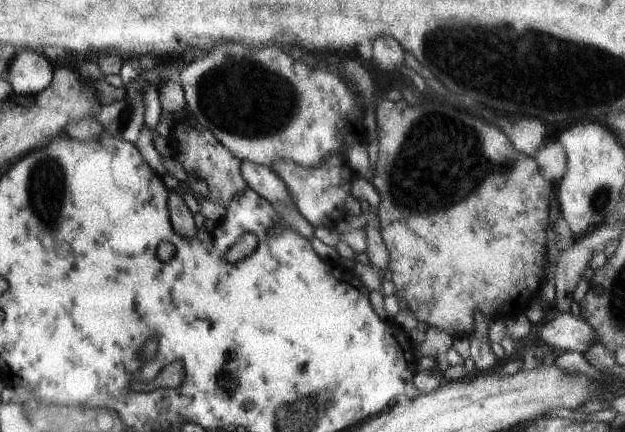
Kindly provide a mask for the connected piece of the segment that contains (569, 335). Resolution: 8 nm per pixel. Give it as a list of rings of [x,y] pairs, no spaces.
[[[570,311],[558,314],[552,321],[541,325],[535,339],[540,345],[549,345],[555,351],[582,354],[585,354],[593,343],[599,343],[594,328],[582,317],[574,317]]]

